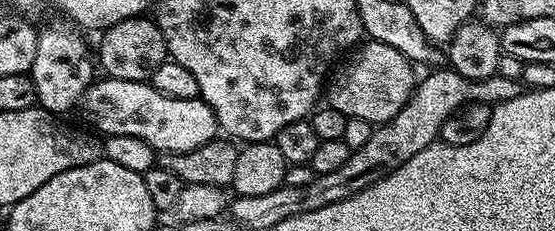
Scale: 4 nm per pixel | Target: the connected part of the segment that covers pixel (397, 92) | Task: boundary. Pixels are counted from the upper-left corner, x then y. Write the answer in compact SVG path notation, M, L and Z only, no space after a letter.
M368 39L366 43L354 53L356 56L336 76L334 73L330 77L325 88L325 100L330 107L341 110L341 114L365 118L365 122L378 126L389 122L389 118L393 118L397 110L405 106L405 102L415 91L417 75L415 76L416 69L412 61L393 50L393 46L385 46L372 39Z

